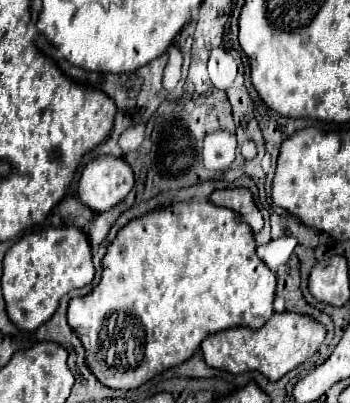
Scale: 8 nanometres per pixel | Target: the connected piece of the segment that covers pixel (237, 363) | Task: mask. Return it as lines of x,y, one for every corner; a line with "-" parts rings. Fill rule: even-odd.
282,312
274,314
262,328
228,328
216,334
210,334
202,342
202,356
208,366
222,368
232,374
240,374
246,370
258,370
268,380
276,382
284,374
288,374
292,368
306,362
324,342
326,328
316,322
310,316
294,314
294,312

